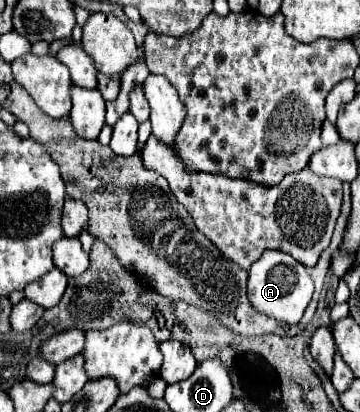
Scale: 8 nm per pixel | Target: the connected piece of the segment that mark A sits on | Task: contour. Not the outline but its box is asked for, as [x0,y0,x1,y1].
[247,251,313,325]

